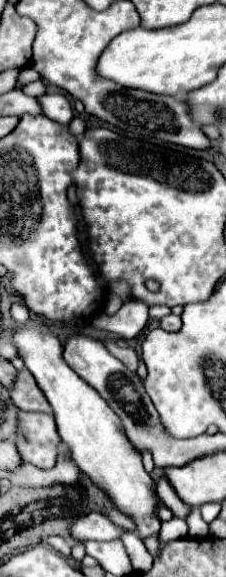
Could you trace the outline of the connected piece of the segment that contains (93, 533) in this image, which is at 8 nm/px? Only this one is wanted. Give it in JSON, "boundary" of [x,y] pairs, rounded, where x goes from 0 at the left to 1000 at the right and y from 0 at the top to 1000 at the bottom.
{"boundary":[[[420,887],[420,891],[385,891],[367,898],[341,898],[314,908],[305,932],[358,936],[358,939],[385,939],[385,936],[509,936],[509,932],[535,929],[535,922],[544,919],[527,912],[482,905],[456,891]]]}

